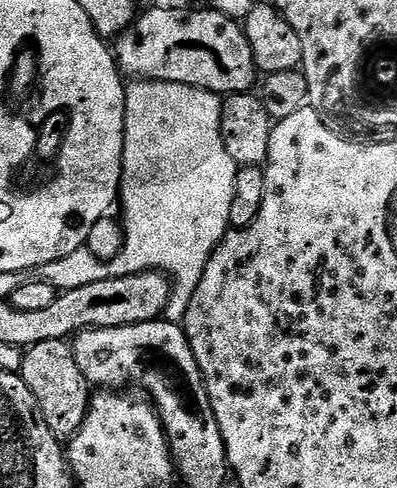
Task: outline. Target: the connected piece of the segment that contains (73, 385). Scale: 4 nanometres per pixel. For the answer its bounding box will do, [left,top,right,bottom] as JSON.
[21,340,92,442]

